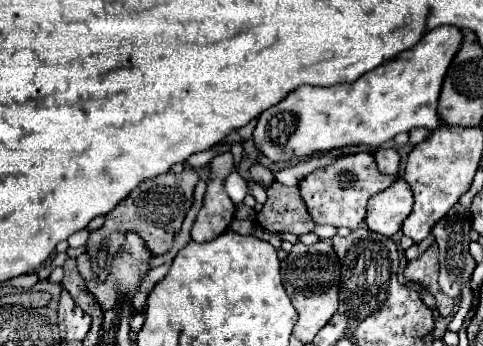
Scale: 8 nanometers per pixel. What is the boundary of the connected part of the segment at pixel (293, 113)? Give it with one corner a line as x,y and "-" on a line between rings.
440,26
428,32
412,50
380,64
354,82
334,86
304,86
288,94
280,104
264,110
254,130
256,148
274,162
302,160
314,152
346,146
382,146
400,132
424,126
438,128
438,96
452,56
460,50
462,30

